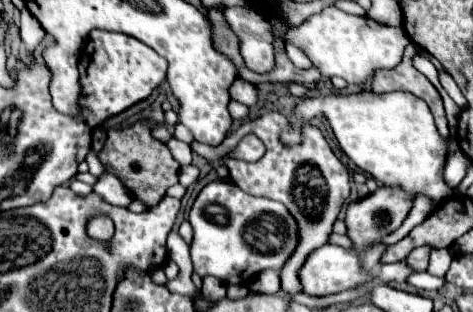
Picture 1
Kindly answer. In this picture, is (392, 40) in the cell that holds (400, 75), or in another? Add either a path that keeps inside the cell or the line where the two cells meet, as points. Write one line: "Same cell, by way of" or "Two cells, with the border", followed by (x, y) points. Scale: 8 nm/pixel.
Two cells, with the border (370, 80), (376, 74), (376, 71), (382, 69), (390, 70), (398, 66), (403, 61), (406, 47), (412, 43)

